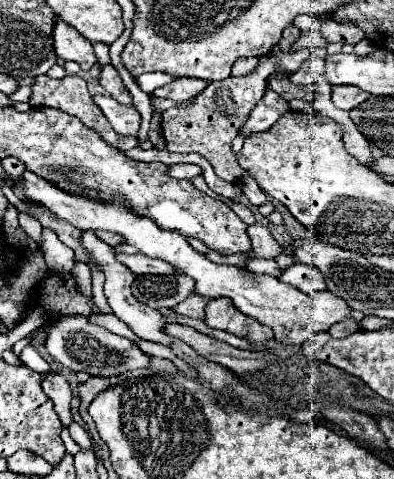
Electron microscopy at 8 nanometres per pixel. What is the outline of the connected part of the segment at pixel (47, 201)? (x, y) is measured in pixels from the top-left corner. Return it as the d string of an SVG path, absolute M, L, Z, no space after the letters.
M24 171L20 185L16 187L16 195L22 201L36 201L40 205L46 205L52 213L56 213L60 219L68 221L70 225L78 227L80 231L104 229L104 231L112 231L112 233L122 235L124 241L128 245L136 247L138 253L168 261L176 271L192 277L196 281L194 289L198 295L208 297L208 299L228 297L238 311L242 311L248 317L254 317L262 325L272 327L274 339L280 343L286 343L286 345L304 343L312 335L328 331L334 323L340 323L340 321L352 317L352 307L342 297L338 297L330 291L320 291L320 293L308 295L308 293L304 293L292 285L278 281L272 275L252 273L252 271L238 267L238 265L212 263L206 255L192 249L192 245L186 241L184 235L180 235L176 231L160 229L158 225L154 225L152 219L134 213L132 207L126 205L126 201L98 201L92 197L74 195L70 191L64 191L64 189L52 185L50 181L42 179L30 171Z

